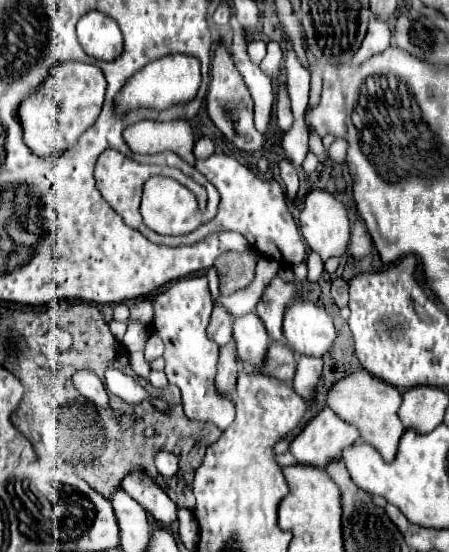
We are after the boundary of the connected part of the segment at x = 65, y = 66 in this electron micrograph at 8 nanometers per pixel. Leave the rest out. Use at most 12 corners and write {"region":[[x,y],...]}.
{"region":[[62,63],[20,107],[38,157],[78,143],[107,83],[88,63]]}

